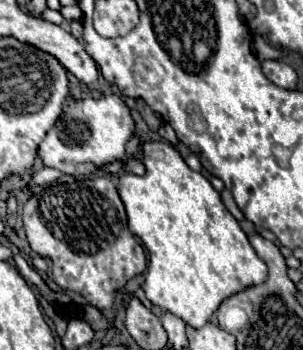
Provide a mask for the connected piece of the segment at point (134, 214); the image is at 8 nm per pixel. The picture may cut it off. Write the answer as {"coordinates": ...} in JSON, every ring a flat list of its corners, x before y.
{"coordinates":[[144,142,144,166,144,176,120,176,118,190,126,206,130,232,136,234,148,250,148,272,144,282,146,298,162,310,182,318,188,326,200,328,212,318,222,300,246,290,248,286,262,284,268,276,266,264,258,258,248,242,248,236,240,228,238,220,226,210,214,186,200,172,190,170,172,144]]}

